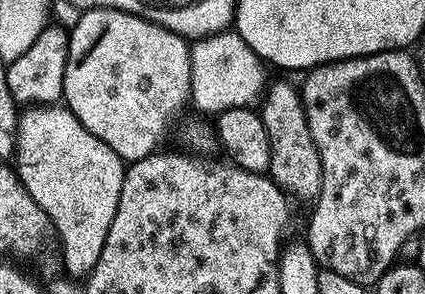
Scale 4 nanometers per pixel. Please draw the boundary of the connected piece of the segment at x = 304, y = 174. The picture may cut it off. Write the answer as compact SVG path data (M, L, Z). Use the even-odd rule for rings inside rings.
M277 83L272 87L273 84L264 96L265 105L259 109L271 141L271 161L267 174L286 196L312 204L321 192L321 162L315 149L315 141L311 137L311 129L307 129L307 117L301 105L301 96L298 88L289 83Z

